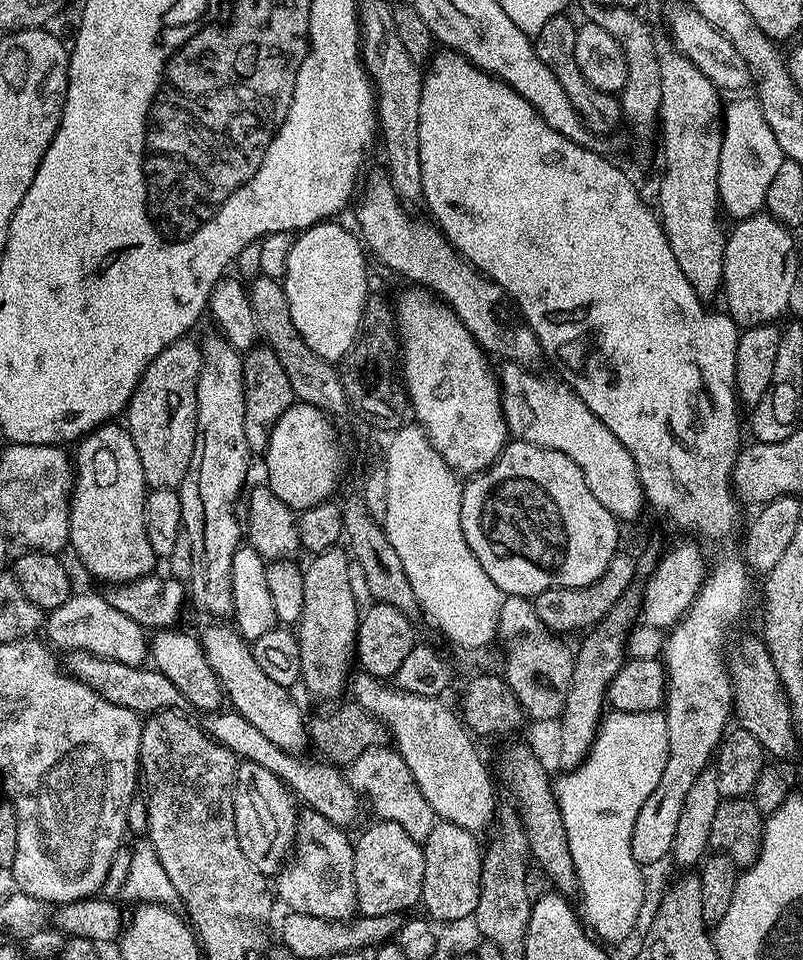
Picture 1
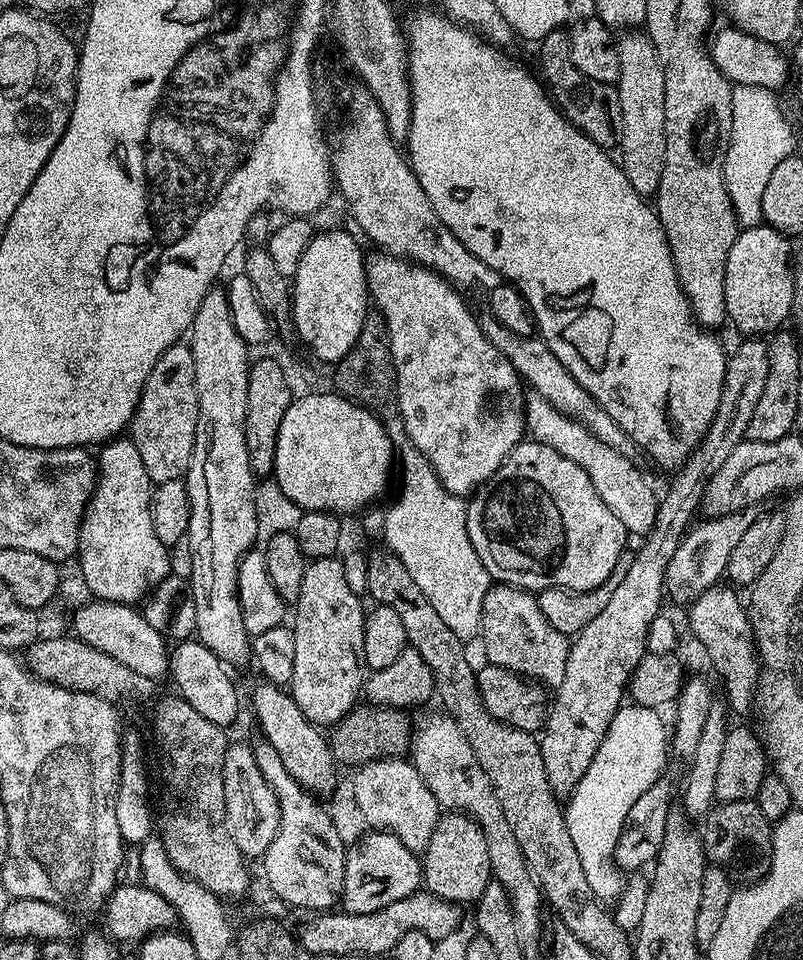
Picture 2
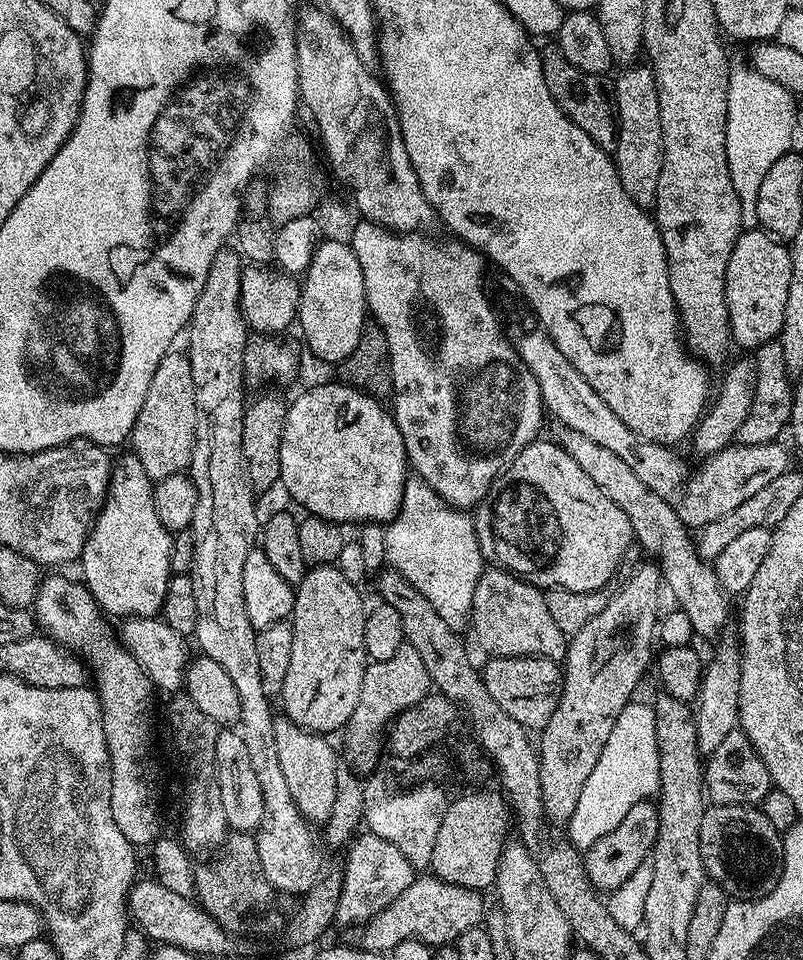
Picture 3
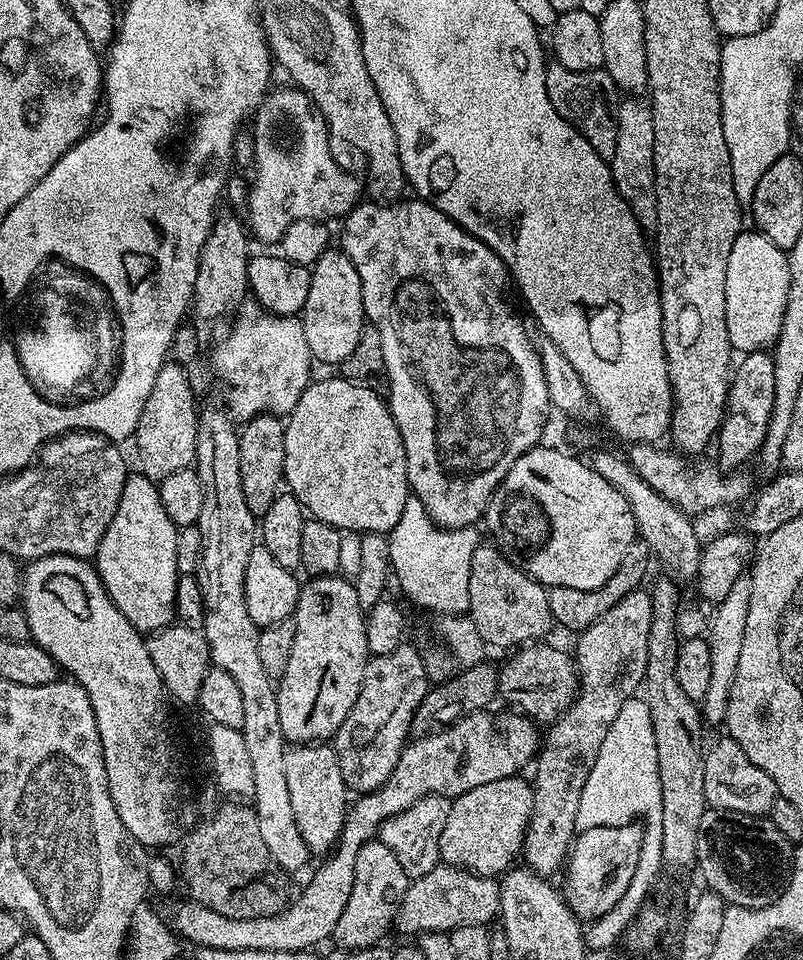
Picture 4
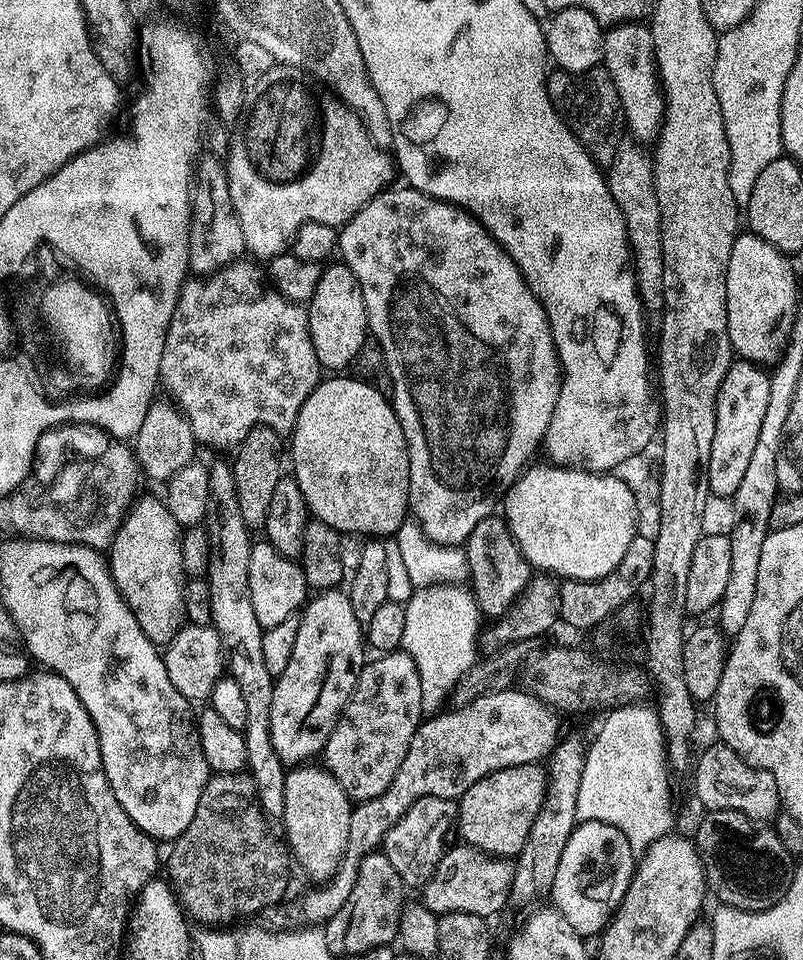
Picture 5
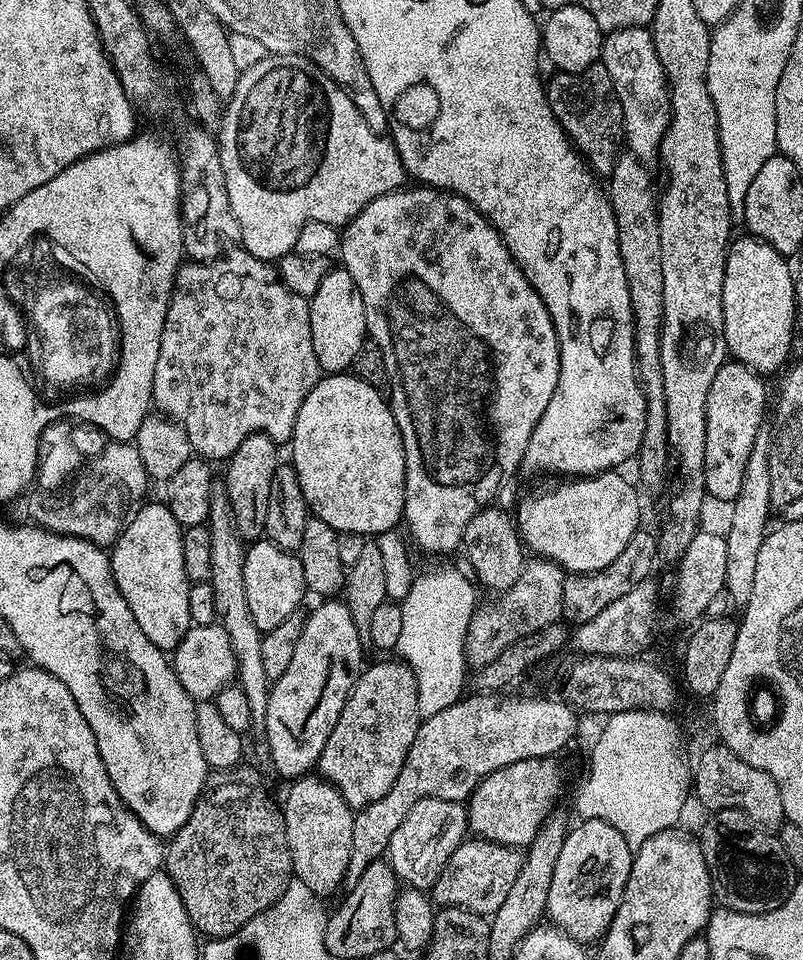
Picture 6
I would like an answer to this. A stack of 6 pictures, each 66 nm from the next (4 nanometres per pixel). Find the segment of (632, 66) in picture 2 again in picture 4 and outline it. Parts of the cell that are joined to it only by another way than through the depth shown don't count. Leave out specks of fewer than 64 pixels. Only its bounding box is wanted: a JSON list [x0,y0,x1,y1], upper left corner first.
[610,98,658,230]

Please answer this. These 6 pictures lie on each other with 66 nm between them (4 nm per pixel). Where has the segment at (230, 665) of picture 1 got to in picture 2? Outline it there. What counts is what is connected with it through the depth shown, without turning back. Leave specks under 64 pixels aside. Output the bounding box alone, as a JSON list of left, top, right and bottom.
[252,682,338,794]

